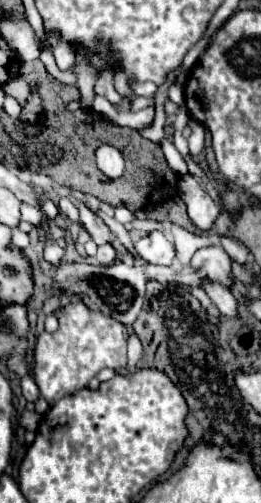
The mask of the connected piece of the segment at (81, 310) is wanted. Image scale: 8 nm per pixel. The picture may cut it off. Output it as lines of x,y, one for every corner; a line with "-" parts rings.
83,301
67,303
53,311
59,319
55,333
41,333
35,345
33,379
41,391
41,397
53,407
65,395
73,395
105,367
119,369
127,365
127,327
117,319
103,315
101,311
89,309

